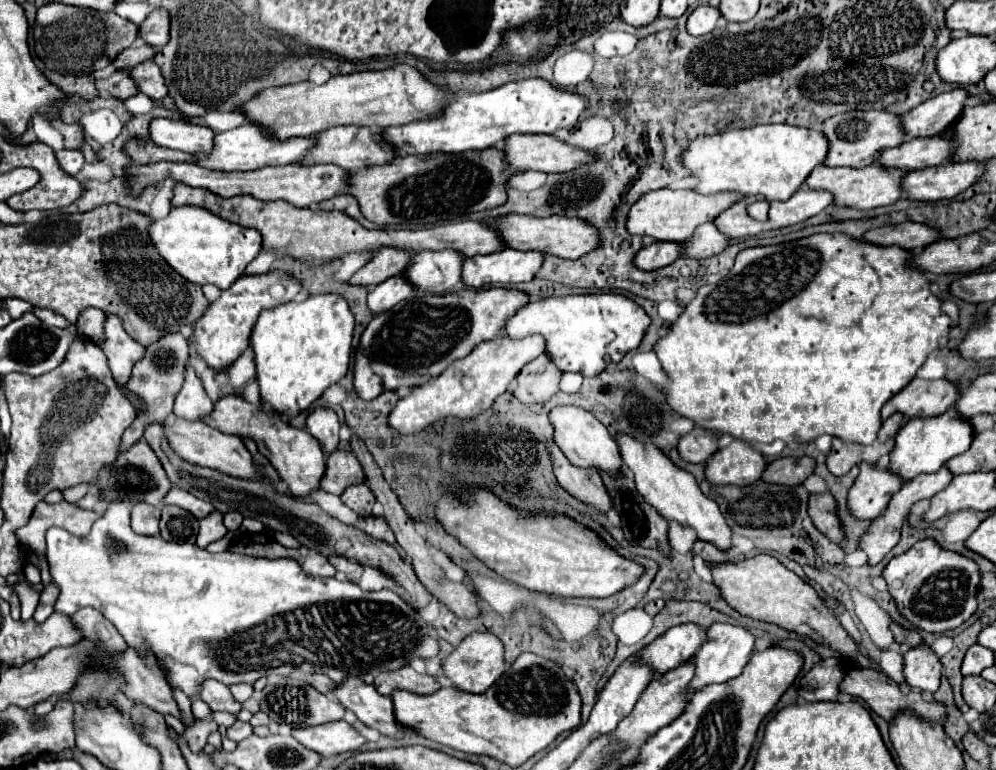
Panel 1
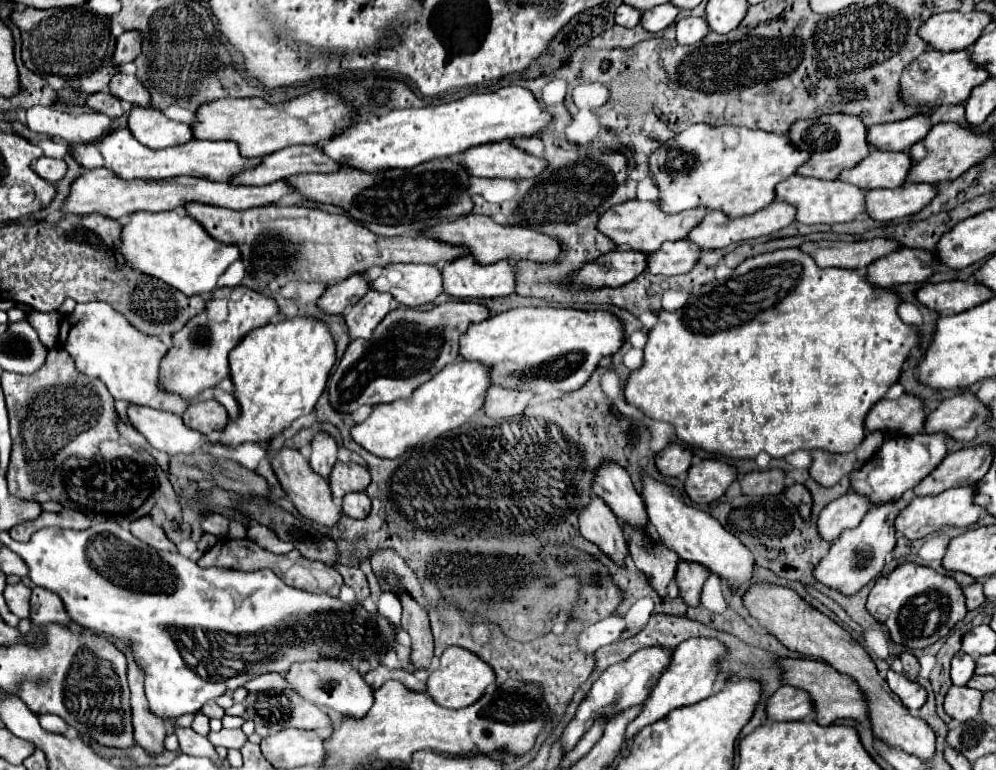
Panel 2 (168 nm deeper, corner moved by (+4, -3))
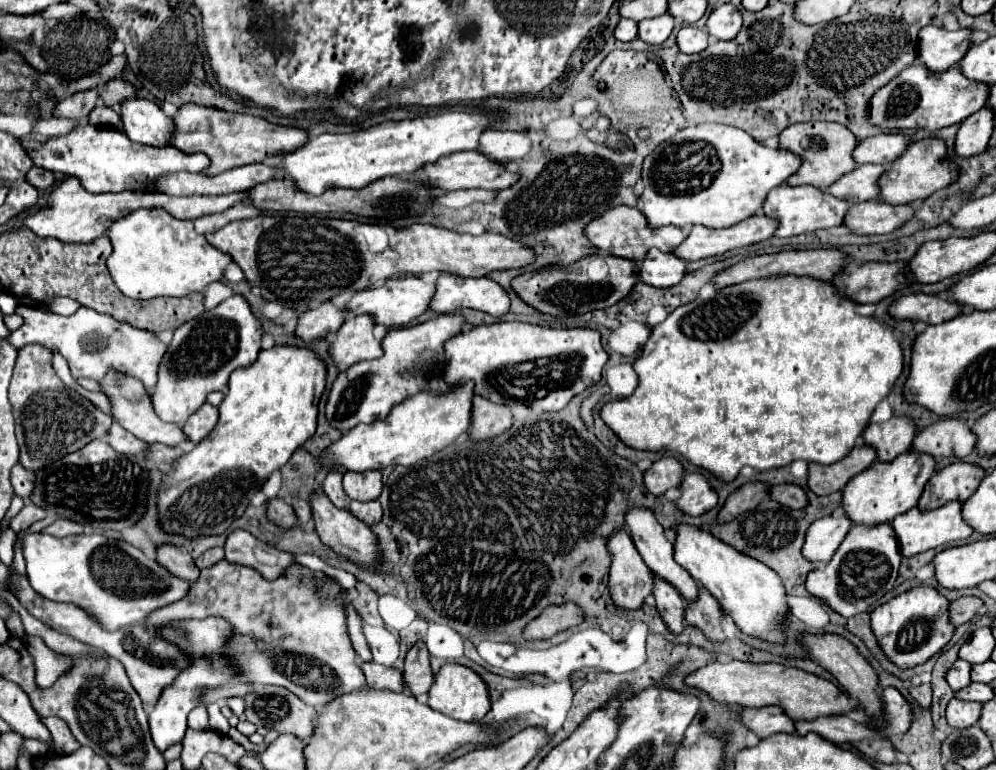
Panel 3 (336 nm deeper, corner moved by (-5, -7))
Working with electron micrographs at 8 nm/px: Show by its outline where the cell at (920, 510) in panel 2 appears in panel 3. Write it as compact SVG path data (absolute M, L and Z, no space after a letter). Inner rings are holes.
M949 501L947 505L933 509L933 511L925 511L925 513L919 511L917 507L913 507L911 511L897 515L891 521L891 527L895 531L899 551L903 557L913 557L917 553L923 553L923 551L929 551L929 549L935 549L935 547L941 547L947 543L963 541L973 533L973 529L961 519L961 503L959 501Z

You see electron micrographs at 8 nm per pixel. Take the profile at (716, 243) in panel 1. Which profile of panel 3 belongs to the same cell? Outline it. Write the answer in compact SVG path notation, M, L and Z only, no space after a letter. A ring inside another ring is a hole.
M649 251L647 257L639 265L639 281L651 287L673 287L685 275L687 263L677 259L673 253L663 251Z

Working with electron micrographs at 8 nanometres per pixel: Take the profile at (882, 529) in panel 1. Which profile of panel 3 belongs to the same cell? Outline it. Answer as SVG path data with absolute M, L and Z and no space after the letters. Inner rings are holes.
M889 523L875 527L865 527L865 525L851 527L847 537L835 551L833 559L823 569L815 569L807 575L805 589L813 597L825 601L835 613L849 619L877 605L879 599L895 587L899 563L901 563L899 545L893 527Z

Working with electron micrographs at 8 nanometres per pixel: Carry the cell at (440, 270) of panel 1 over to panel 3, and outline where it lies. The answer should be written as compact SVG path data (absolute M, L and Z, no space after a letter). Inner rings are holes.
M419 277L389 279L381 287L355 293L355 297L349 303L345 303L345 311L353 313L353 315L371 315L375 325L401 327L401 325L407 325L409 321L417 319L421 313L427 311L427 303L431 303L433 293L435 293L435 285L425 283Z

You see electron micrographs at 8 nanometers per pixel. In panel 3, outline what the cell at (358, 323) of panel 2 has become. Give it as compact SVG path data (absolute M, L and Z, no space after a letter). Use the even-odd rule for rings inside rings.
M349 315L335 341L329 345L329 357L339 371L349 369L359 361L377 359L381 355L381 343L373 337L373 319L369 315Z

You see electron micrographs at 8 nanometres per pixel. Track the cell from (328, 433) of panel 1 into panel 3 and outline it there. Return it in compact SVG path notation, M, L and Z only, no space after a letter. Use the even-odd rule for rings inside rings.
M329 471L327 473L327 479L323 483L323 491L327 493L327 497L331 499L331 503L335 507L339 507L339 509L347 509L349 507L345 491L343 491L343 485L341 485L341 473L339 471Z

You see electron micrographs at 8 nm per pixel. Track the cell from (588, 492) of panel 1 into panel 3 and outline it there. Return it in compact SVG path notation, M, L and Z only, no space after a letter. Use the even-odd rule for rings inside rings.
M615 531L609 539L609 551L613 555L609 573L611 599L621 609L641 609L645 599L653 593L653 573L635 551L629 533Z

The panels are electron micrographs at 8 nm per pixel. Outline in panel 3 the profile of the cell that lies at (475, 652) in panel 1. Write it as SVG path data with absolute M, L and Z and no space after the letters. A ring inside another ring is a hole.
M445 663L439 669L427 695L429 695L427 705L431 705L435 711L441 711L443 715L449 715L449 717L455 717L455 719L467 721L467 723L481 723L483 717L487 715L487 711L491 709L487 685L483 683L483 679L475 671L471 671L463 665L457 665L457 663Z

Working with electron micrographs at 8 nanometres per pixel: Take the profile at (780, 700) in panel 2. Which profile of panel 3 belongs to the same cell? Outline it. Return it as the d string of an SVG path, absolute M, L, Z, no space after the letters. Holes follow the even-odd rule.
M759 707L759 709L745 709L741 715L741 723L753 731L759 739L771 737L773 733L795 733L793 721L783 715L779 707Z

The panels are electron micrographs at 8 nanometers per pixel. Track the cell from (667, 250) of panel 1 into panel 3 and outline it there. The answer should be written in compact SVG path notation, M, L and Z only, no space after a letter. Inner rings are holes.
M591 255L567 267L547 267L543 271L531 271L519 275L511 281L511 287L515 289L521 301L531 305L539 313L553 317L571 317L595 309L607 309L619 303L623 297L629 295L637 279L639 279L637 263L613 255Z

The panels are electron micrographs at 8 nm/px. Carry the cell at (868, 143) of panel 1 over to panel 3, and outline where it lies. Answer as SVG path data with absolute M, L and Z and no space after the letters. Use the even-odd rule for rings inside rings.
M821 121L795 123L779 135L779 149L787 149L799 155L799 159L803 159L799 171L791 175L791 179L787 179L789 185L813 185L817 189L829 187L847 171L853 171L857 167L857 163L851 157L855 147L857 147L855 135L851 135L851 131L839 123L821 123Z

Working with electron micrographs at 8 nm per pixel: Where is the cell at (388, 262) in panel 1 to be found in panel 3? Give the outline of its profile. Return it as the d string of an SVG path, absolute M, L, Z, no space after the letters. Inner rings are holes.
M321 303L319 307L307 309L303 313L303 317L299 317L297 327L295 327L295 335L299 339L303 339L305 343L311 343L315 339L323 339L329 333L335 333L343 321L345 321L347 313L343 309L337 309L335 305Z

